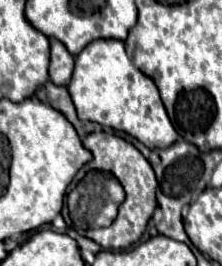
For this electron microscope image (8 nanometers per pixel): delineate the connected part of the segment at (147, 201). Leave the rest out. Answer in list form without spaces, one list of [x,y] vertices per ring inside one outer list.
[[[93,132],[93,134],[89,134],[83,140],[83,146],[93,154],[93,160],[89,162],[89,166],[95,168],[95,170],[113,172],[115,178],[125,188],[125,194],[127,194],[125,202],[119,206],[119,216],[115,218],[115,222],[111,226],[89,229],[92,233],[92,240],[95,242],[111,242],[111,248],[115,248],[115,250],[129,248],[131,244],[135,244],[141,238],[149,218],[153,216],[153,210],[157,208],[157,200],[155,200],[155,190],[157,190],[155,172],[153,172],[151,164],[143,158],[143,154],[133,144],[129,144],[127,140],[123,140],[119,136]]]

